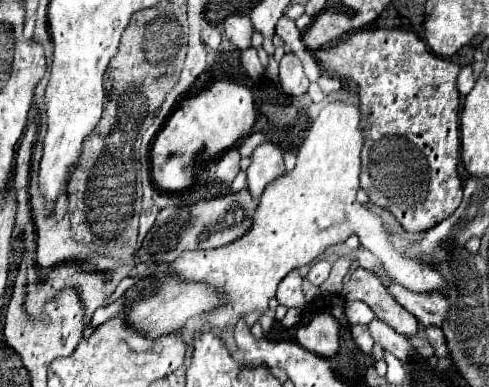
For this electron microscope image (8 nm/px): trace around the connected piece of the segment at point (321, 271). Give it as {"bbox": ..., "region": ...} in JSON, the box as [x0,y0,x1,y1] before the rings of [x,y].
{"bbox":[308,261,332,285],"region":[[[318,261],[318,263],[314,263],[312,269],[310,269],[310,273],[308,273],[310,283],[314,283],[314,285],[322,285],[322,283],[328,279],[330,269],[332,269],[332,265],[330,265],[328,261]]]}

